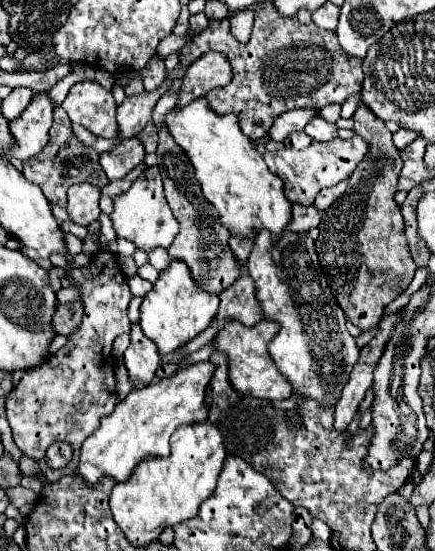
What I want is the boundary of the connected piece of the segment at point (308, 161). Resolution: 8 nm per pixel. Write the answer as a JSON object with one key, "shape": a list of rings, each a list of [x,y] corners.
{"shape":[[[361,137],[353,139],[331,139],[325,143],[313,141],[309,147],[297,151],[297,149],[283,149],[277,153],[265,153],[265,163],[267,167],[277,173],[285,185],[285,195],[289,197],[291,203],[301,203],[301,205],[313,205],[317,193],[325,187],[333,187],[343,179],[349,179],[357,163],[365,157],[367,153],[367,143]]]}

